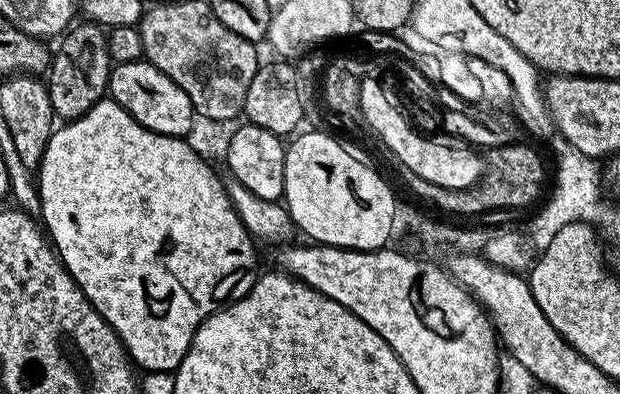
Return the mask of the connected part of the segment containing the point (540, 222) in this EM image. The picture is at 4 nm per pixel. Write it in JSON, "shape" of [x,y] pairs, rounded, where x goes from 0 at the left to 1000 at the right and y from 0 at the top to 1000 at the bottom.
{"shape":[[[913,355],[897,358],[894,398],[900,406],[900,452],[894,459],[894,492],[889,495],[887,513],[861,551],[861,591],[874,617],[885,612],[889,596],[903,586],[903,576],[916,576],[916,566],[956,553],[956,541],[971,510],[971,480],[974,490],[974,439],[966,411],[942,393]]]}

